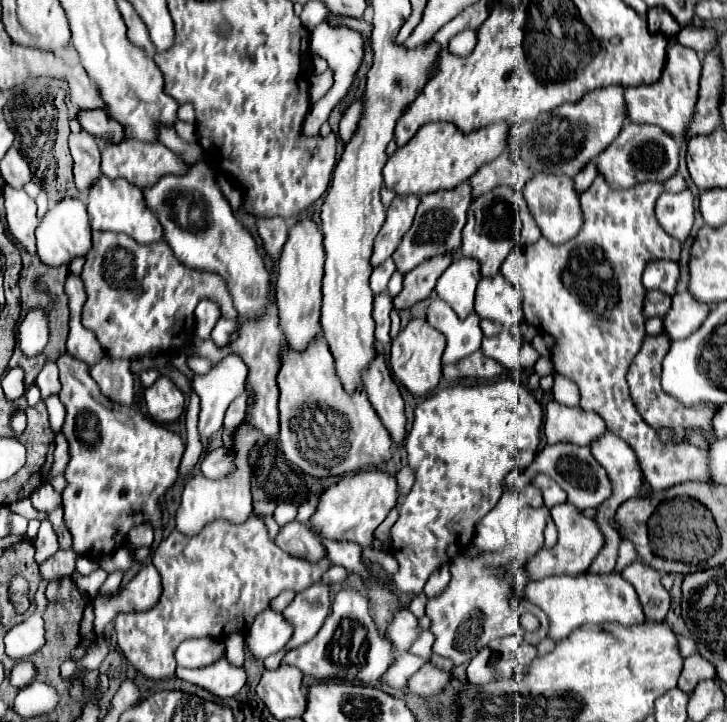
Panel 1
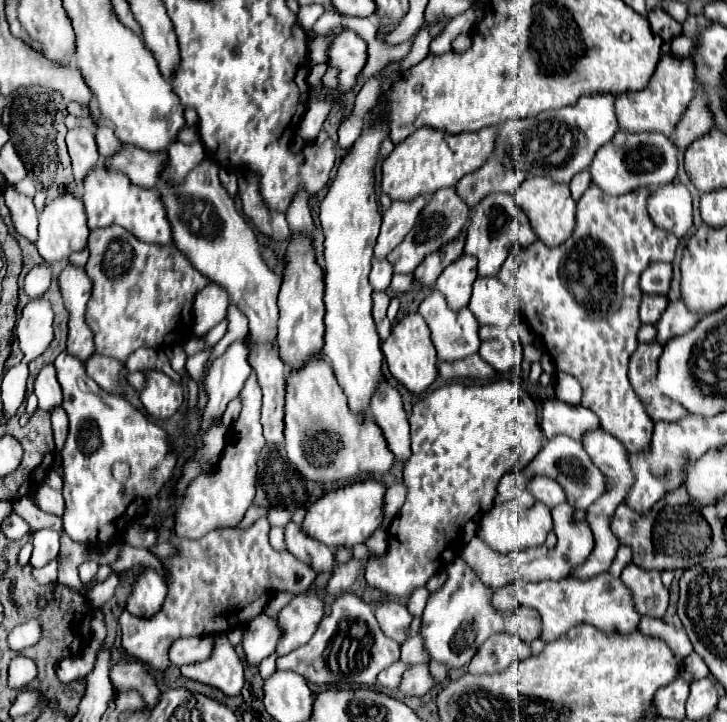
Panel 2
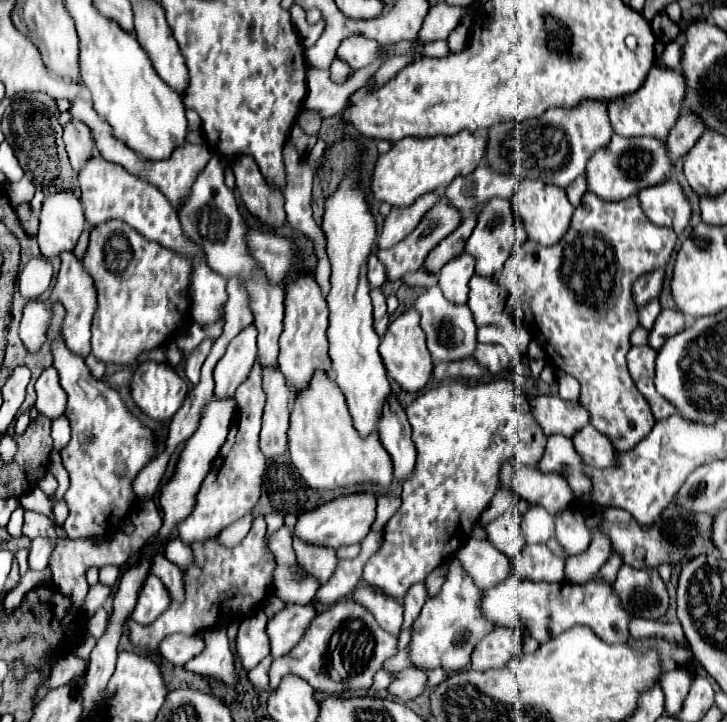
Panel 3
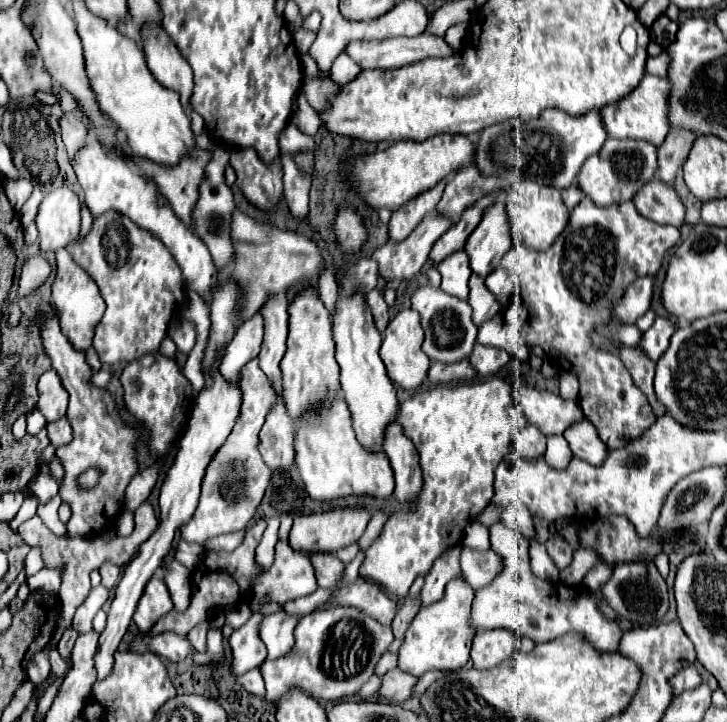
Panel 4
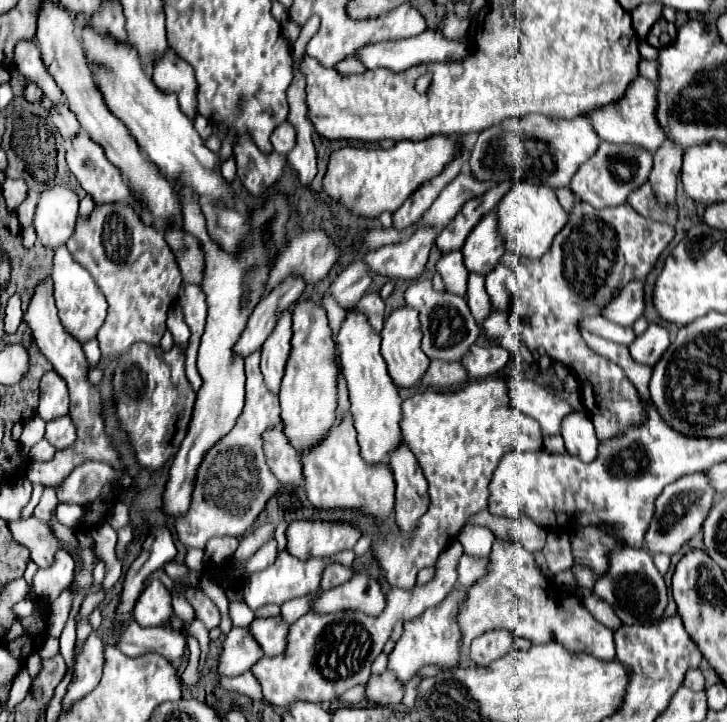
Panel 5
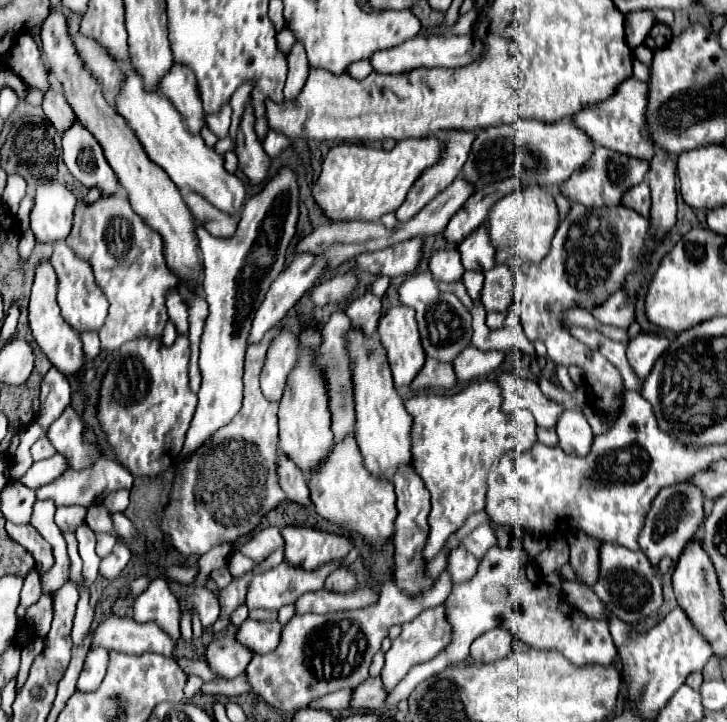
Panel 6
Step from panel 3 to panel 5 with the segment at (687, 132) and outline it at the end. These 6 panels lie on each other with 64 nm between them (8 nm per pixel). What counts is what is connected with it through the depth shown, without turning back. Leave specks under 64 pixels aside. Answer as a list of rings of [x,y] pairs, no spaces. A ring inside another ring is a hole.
[[[668,138],[654,154],[654,168],[650,174],[650,184],[656,190],[660,202],[674,202],[678,172],[684,160],[684,150]]]

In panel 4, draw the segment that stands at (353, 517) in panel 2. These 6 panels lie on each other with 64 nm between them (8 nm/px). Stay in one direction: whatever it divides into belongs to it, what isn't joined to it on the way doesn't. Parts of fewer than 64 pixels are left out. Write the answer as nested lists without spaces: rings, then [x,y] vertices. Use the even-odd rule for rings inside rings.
[[[346,506],[332,508],[326,512],[314,512],[308,516],[294,518],[294,526],[290,530],[290,544],[298,552],[336,552],[348,544],[354,544],[364,534],[370,522],[370,510],[364,506]]]

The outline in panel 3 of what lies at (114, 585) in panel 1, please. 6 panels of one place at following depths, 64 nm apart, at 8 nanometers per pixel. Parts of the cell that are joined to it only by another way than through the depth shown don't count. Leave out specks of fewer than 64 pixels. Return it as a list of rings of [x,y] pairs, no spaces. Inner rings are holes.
[[[98,582],[98,584],[90,586],[88,596],[86,596],[84,604],[82,604],[82,610],[86,612],[86,616],[92,616],[96,612],[96,608],[100,608],[110,594],[112,594],[112,586],[108,586],[108,584]]]

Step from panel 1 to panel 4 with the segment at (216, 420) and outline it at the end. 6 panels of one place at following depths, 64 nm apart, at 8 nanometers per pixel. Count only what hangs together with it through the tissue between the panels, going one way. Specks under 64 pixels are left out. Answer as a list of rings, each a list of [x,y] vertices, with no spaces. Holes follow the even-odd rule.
[[[254,314],[248,322],[244,322],[244,326],[240,326],[232,342],[226,346],[226,354],[218,366],[218,372],[226,382],[238,382],[242,378],[242,368],[258,356],[262,332],[260,314]]]

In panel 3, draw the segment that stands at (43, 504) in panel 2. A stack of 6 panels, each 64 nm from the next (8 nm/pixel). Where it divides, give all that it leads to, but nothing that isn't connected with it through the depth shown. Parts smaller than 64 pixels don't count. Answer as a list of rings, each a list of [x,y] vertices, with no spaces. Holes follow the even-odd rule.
[[[50,496],[50,500],[52,500],[52,512],[54,512],[54,518],[56,518],[56,524],[62,526],[64,520],[68,518],[66,502],[64,502],[64,500],[54,500],[54,496]]]

